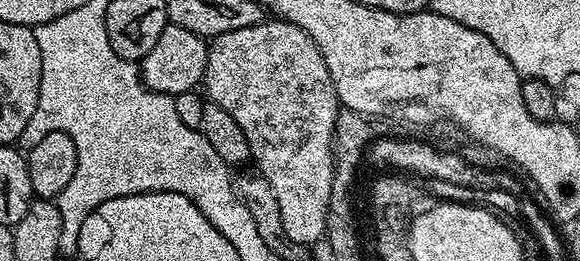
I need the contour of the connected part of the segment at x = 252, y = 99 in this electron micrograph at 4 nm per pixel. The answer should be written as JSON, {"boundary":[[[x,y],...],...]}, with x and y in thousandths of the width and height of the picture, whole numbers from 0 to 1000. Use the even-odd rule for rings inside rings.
{"boundary":[[[467,65],[443,96],[429,96],[419,111],[402,111],[395,126],[362,153],[357,184],[357,261],[350,284],[348,330],[357,333],[357,349],[353,345],[355,375],[362,391],[372,395],[381,418],[388,418],[388,433],[395,433],[402,448],[402,464],[409,464],[409,479],[416,479],[416,510],[422,510],[422,540],[433,575],[433,609],[436,625],[447,636],[441,640],[445,667],[460,682],[471,739],[478,755],[478,785],[484,801],[484,847],[491,862],[491,893],[509,931],[538,939],[536,931],[547,927],[548,916],[552,927],[564,897],[564,805],[569,793],[569,739],[574,724],[578,648],[578,598],[574,590],[578,467],[588,414],[581,356],[574,341],[571,284],[560,249],[560,218],[553,218],[553,188],[547,188],[547,172],[512,96],[497,88],[479,65]]]}

